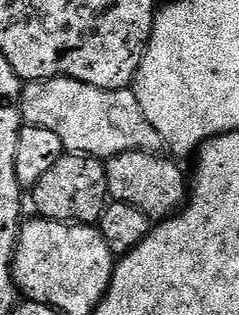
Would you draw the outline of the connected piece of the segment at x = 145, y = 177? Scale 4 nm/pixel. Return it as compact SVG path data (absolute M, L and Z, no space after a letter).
M123 152L117 156L107 157L104 169L109 197L117 204L134 206L134 210L142 210L142 214L146 214L153 222L175 216L186 203L186 172L183 172L175 163L179 164L175 159L155 152Z

